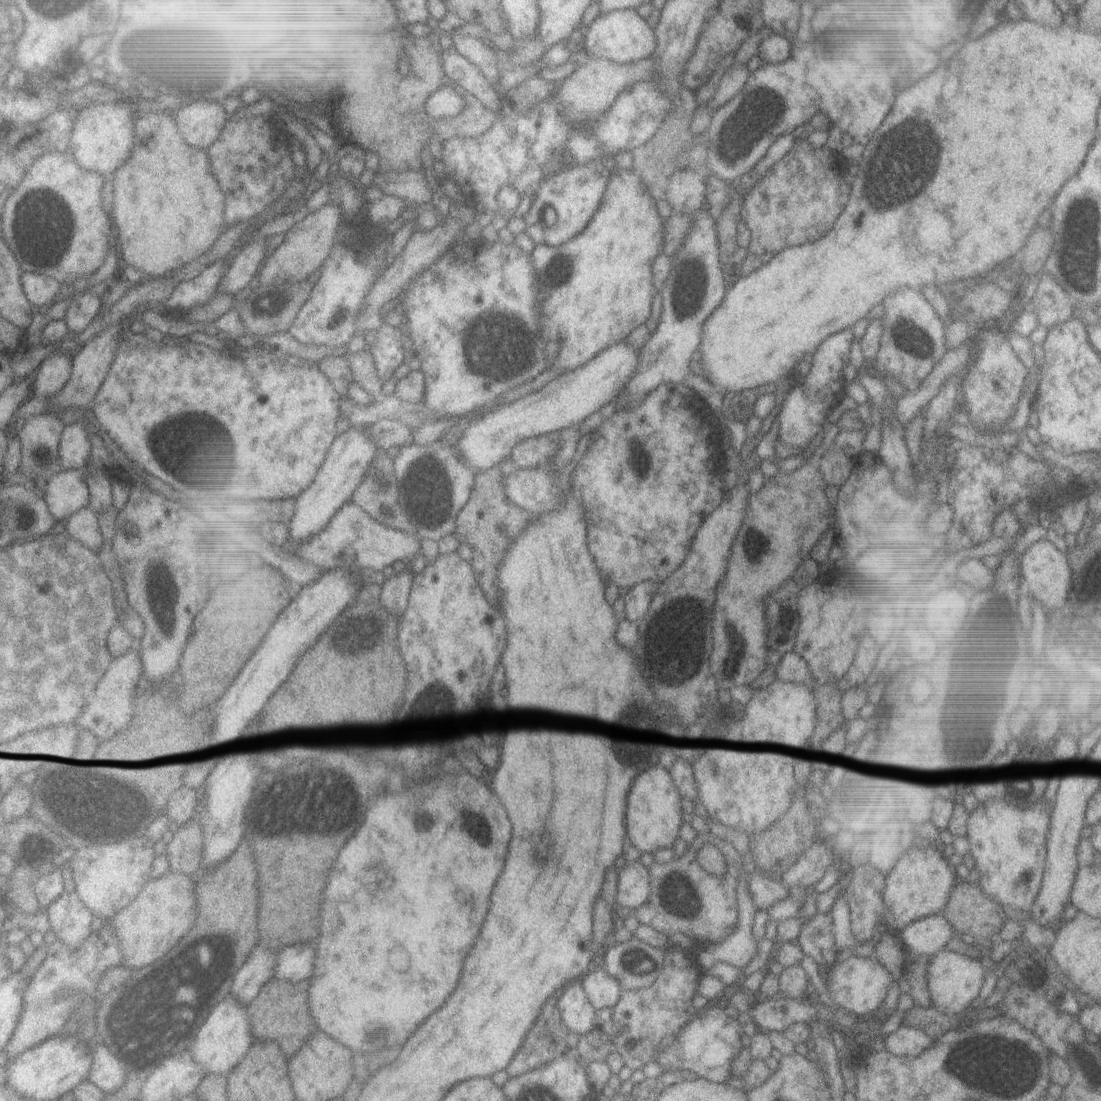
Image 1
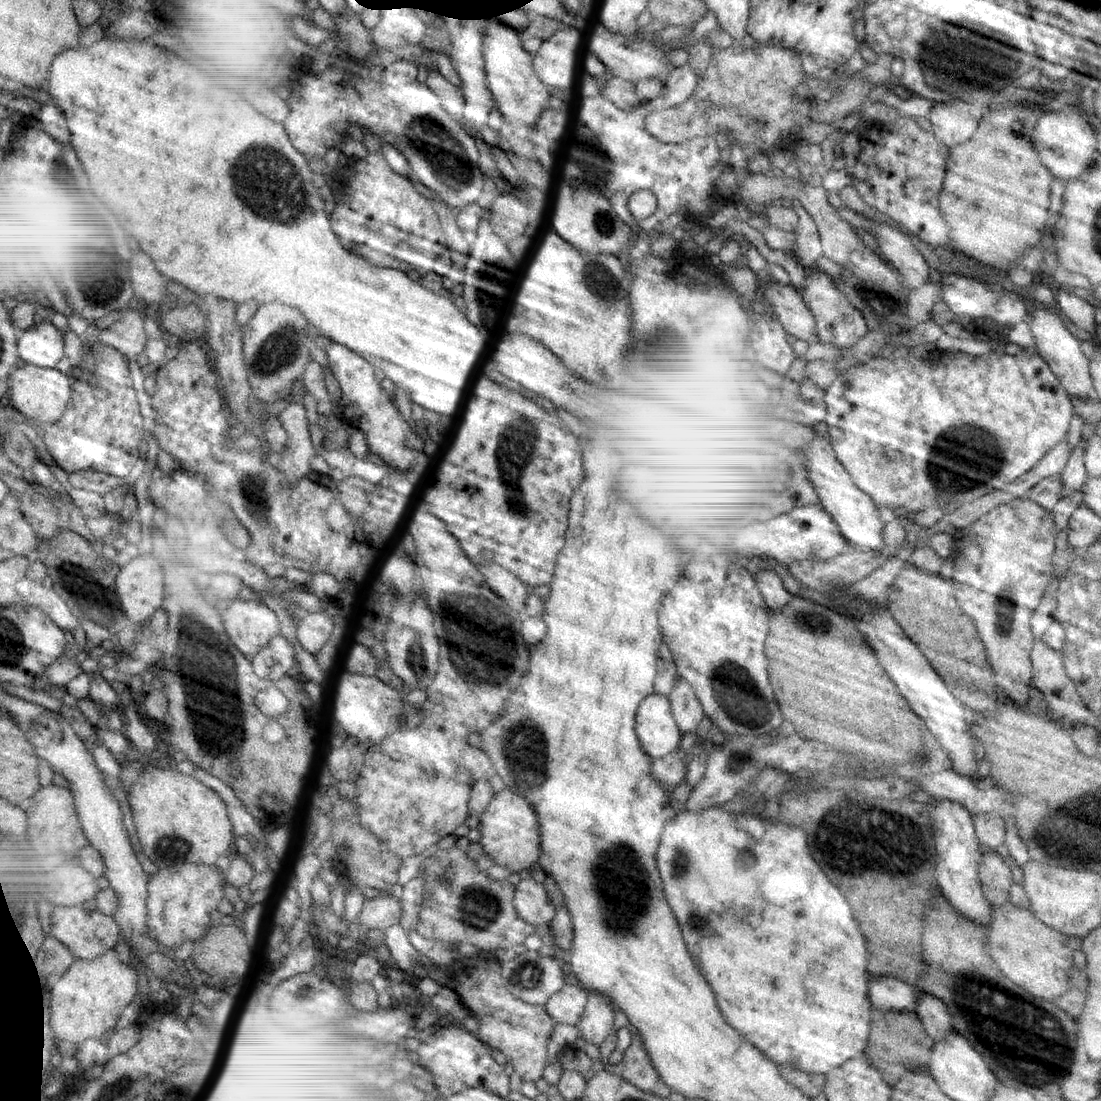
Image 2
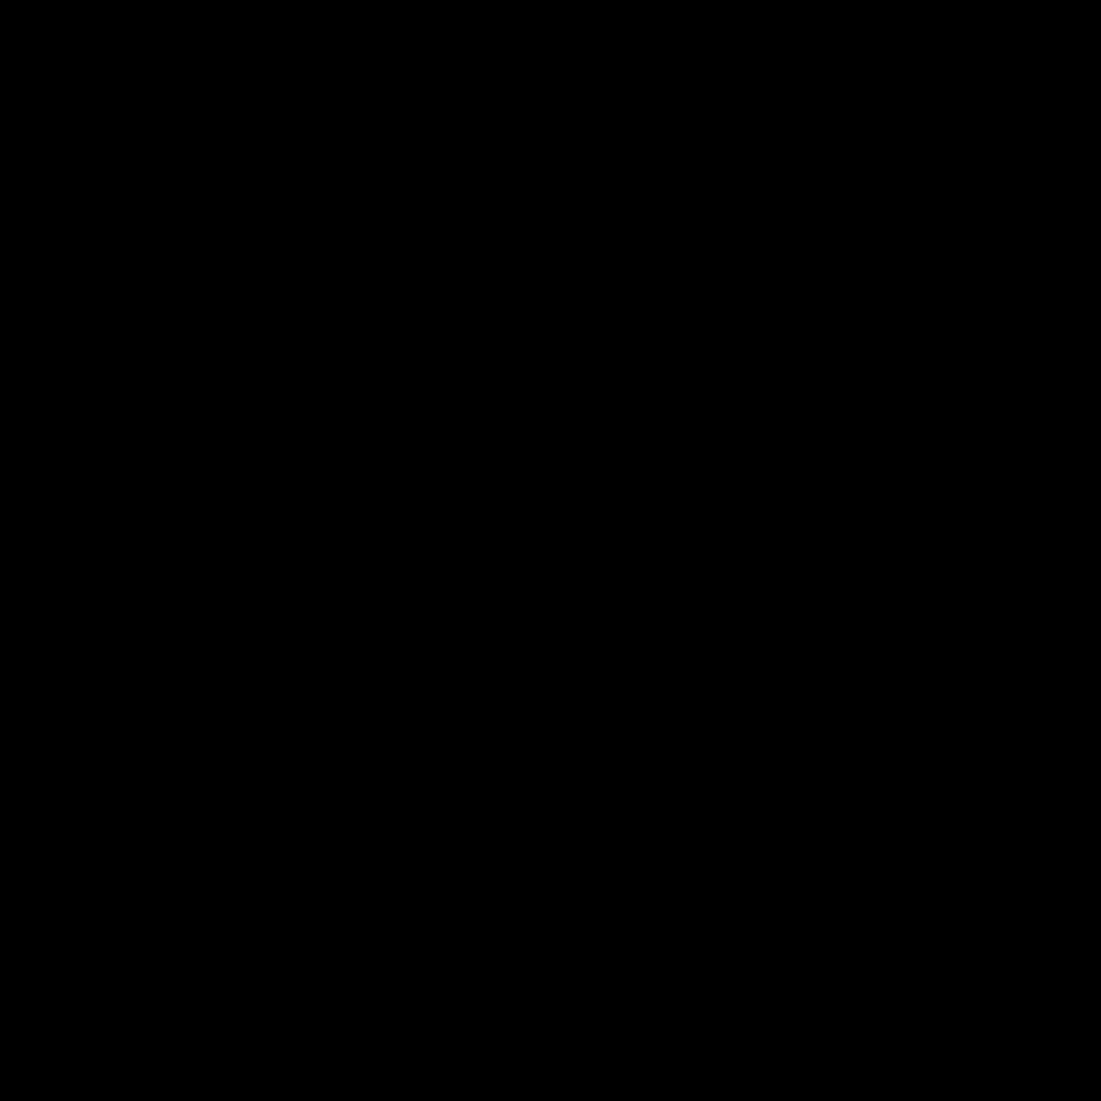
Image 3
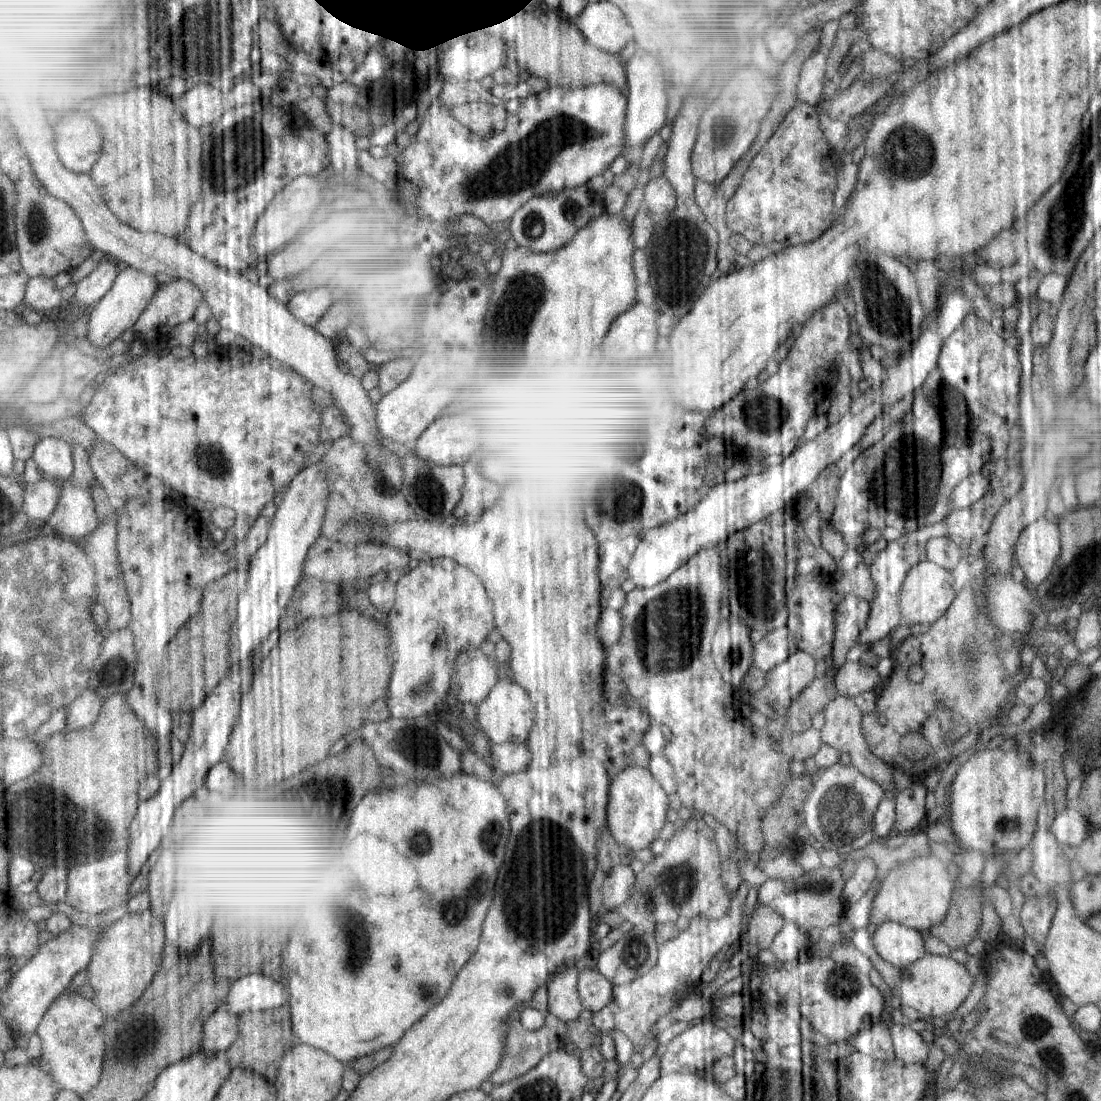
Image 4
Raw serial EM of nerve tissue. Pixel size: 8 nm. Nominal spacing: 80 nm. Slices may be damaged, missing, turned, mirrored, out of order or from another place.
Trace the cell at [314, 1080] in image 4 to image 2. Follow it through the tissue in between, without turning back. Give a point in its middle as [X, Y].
[855, 1091]

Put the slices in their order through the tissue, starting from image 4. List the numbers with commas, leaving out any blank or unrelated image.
4, 2, 1

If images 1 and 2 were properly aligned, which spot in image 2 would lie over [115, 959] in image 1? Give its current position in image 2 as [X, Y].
[1058, 982]

